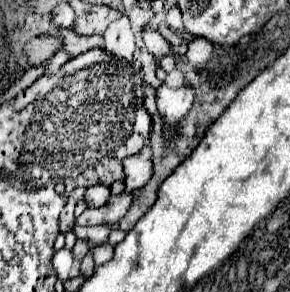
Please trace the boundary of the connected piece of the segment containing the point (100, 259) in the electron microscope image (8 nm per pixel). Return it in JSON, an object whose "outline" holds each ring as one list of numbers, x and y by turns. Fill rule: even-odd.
{"outline":[[103,244,93,249,93,257,96,266,103,265,112,259,114,248,111,245]]}

